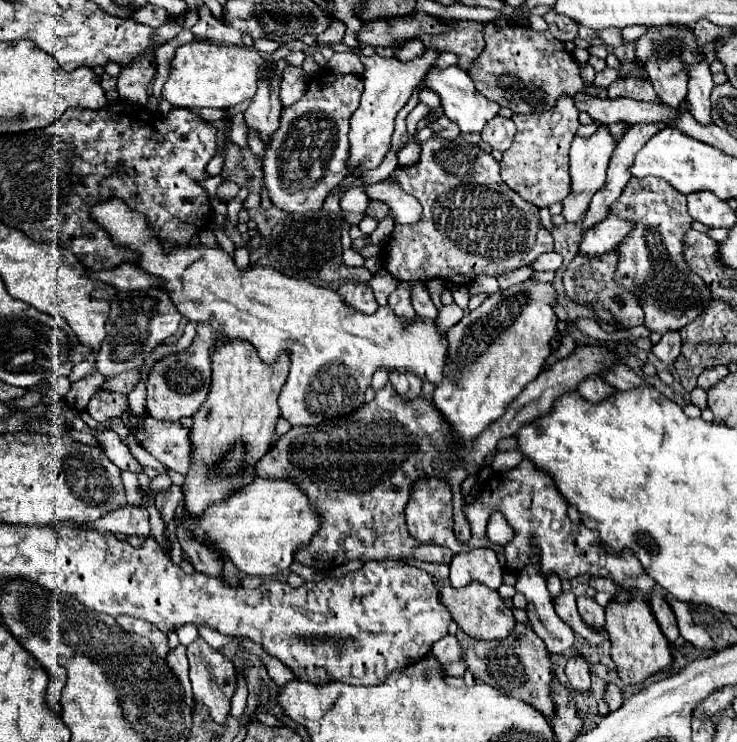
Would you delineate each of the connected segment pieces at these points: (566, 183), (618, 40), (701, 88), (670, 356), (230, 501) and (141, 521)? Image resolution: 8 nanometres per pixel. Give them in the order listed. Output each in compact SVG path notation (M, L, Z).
M559 96L559 104L555 104L553 110L513 116L517 134L511 148L503 152L501 178L511 190L515 190L523 200L535 204L537 208L549 208L555 202L563 202L571 194L569 146L579 126L577 116L579 110L575 108L571 96Z
M607 28L603 32L597 32L597 38L601 38L601 42L607 46L621 46L623 44L623 36L621 36L619 28Z
M703 62L703 66L691 64L691 68L687 68L687 76L689 76L687 102L691 104L691 114L695 116L697 122L711 124L709 94L715 84L713 84L713 78L709 72L709 64L707 62Z
M667 332L661 342L657 342L651 352L655 354L655 358L659 358L663 364L673 364L679 356L681 350L681 336L679 332Z
M255 478L231 496L211 504L201 520L187 514L183 526L197 542L203 542L205 548L227 556L241 574L275 576L291 566L293 552L305 548L319 530L319 516L295 484L287 480Z
M123 506L97 522L81 524L81 528L95 528L97 532L113 532L113 534L139 534L149 536L149 514L143 506Z

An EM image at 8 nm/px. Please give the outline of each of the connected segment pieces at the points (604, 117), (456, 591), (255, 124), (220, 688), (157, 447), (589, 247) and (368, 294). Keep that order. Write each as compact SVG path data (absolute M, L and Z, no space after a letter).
M577 96L575 104L579 102L589 102L585 110L589 116L601 124L613 124L613 122L647 122L647 124L657 124L657 122L667 122L671 120L671 108L665 104L655 104L655 102L637 102L631 98L607 98L599 100L595 96Z
M471 582L469 586L463 588L445 586L439 590L439 598L447 606L453 620L459 624L459 628L475 640L503 640L503 636L509 636L509 632L515 628L513 612L503 604L499 592L479 582Z
M271 72L269 82L259 82L259 90L255 98L251 100L249 108L245 110L245 124L249 130L253 130L263 144L267 146L271 140L271 134L279 130L279 116L281 116L281 102L279 102L279 78L275 72Z
M203 638L195 640L187 646L187 658L189 658L189 676L193 684L195 700L205 704L217 724L223 724L229 714L229 702L235 692L235 666L229 658L225 658L219 650L211 648Z
M149 416L139 424L137 438L143 448L169 470L175 470L183 476L189 472L193 444L189 430L183 428L181 422L159 422Z
M607 216L595 228L589 228L583 234L583 240L579 244L579 254L587 258L595 258L605 252L611 252L629 234L629 230L631 230L631 222L619 220L617 216Z
M347 282L339 288L339 294L343 296L345 304L357 312L363 312L363 314L375 314L377 312L377 302L375 302L375 296L373 296L373 290L371 286L367 284L355 284L355 282Z

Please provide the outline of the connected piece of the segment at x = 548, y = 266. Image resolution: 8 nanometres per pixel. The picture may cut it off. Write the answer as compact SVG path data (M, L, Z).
M549 252L549 254L543 254L541 258L537 258L531 266L535 272L539 272L539 270L553 270L555 272L561 268L561 264L563 264L563 256L559 252Z

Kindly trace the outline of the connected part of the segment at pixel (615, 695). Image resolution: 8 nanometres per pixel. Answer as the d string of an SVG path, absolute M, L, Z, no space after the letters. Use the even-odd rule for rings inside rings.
M605 684L605 702L607 702L607 706L609 706L611 712L617 710L623 704L621 690L615 684Z

